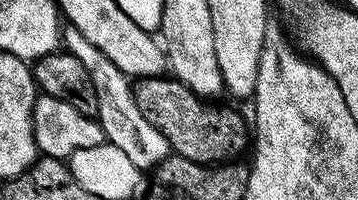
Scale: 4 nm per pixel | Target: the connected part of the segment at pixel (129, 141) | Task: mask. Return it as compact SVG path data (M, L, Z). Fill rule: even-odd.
M70 28L64 29L61 34L61 42L66 53L75 54L77 60L81 60L81 64L85 66L85 72L95 89L97 121L99 127L103 129L104 139L110 145L121 148L121 152L125 152L127 159L138 170L154 171L169 157L172 148L165 140L165 136L161 136L161 132L157 132L157 128L153 128L153 124L149 124L149 120L145 120L145 116L141 116L141 108L137 108L135 103L135 92L128 75L123 74L121 68L117 68L117 64L113 64L113 60L109 60L109 56L105 56L105 52L93 48L93 44L89 44L89 40L85 40L85 36L81 36L81 32Z

